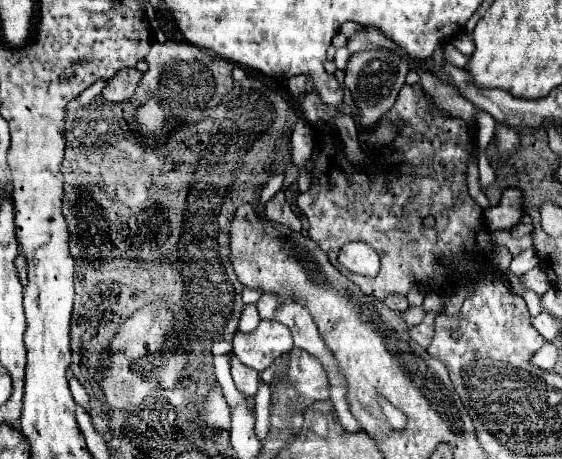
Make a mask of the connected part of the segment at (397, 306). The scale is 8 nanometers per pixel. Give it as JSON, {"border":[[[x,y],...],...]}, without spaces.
{"border":[[[392,295],[384,299],[384,305],[396,313],[404,313],[408,309],[408,299],[404,295]]]}

